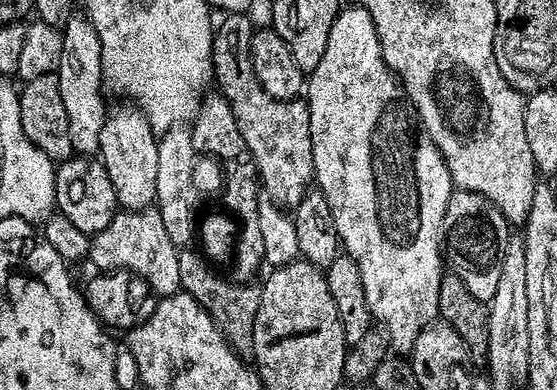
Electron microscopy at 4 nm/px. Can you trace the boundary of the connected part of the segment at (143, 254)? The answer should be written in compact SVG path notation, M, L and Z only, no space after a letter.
M156 206L145 207L139 211L120 209L108 221L105 229L100 229L90 240L89 262L94 262L99 272L104 271L129 271L131 275L142 279L150 286L155 296L165 297L175 295L180 289L180 261L178 260L179 248L174 245L172 238L164 229L163 218Z

